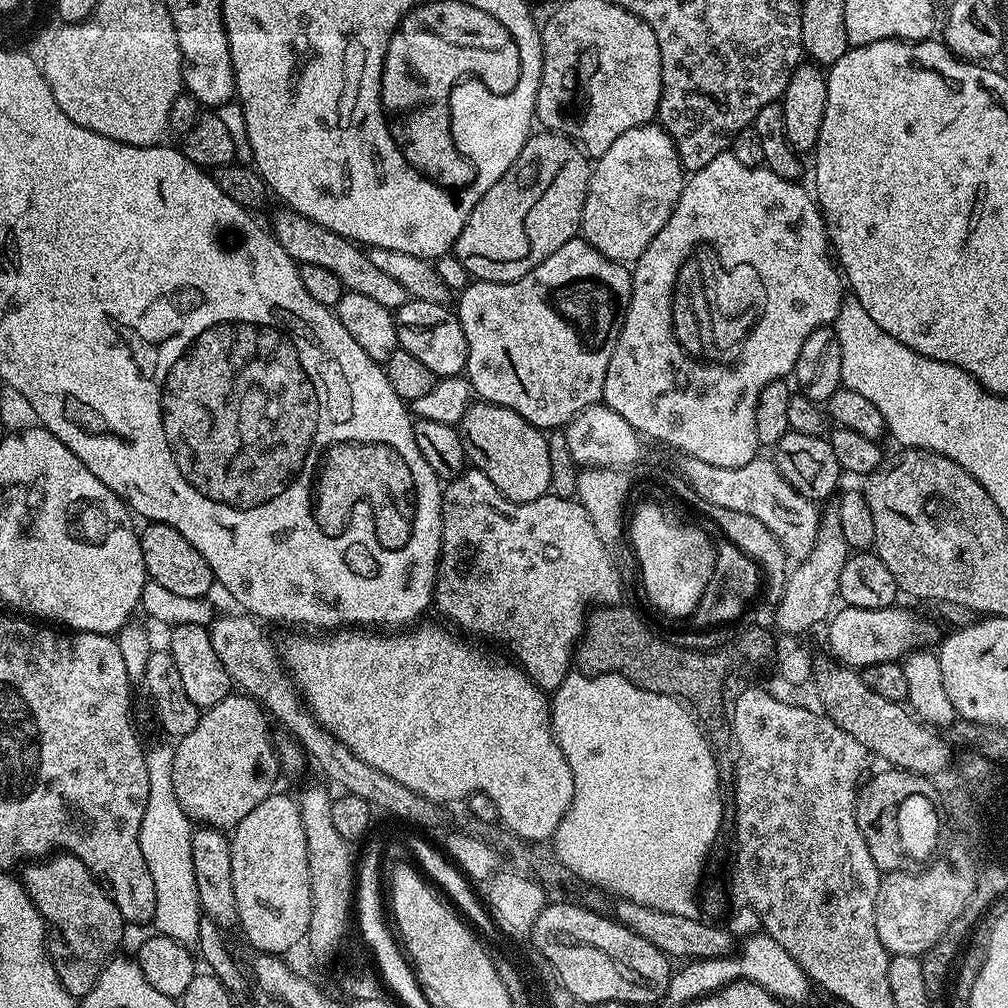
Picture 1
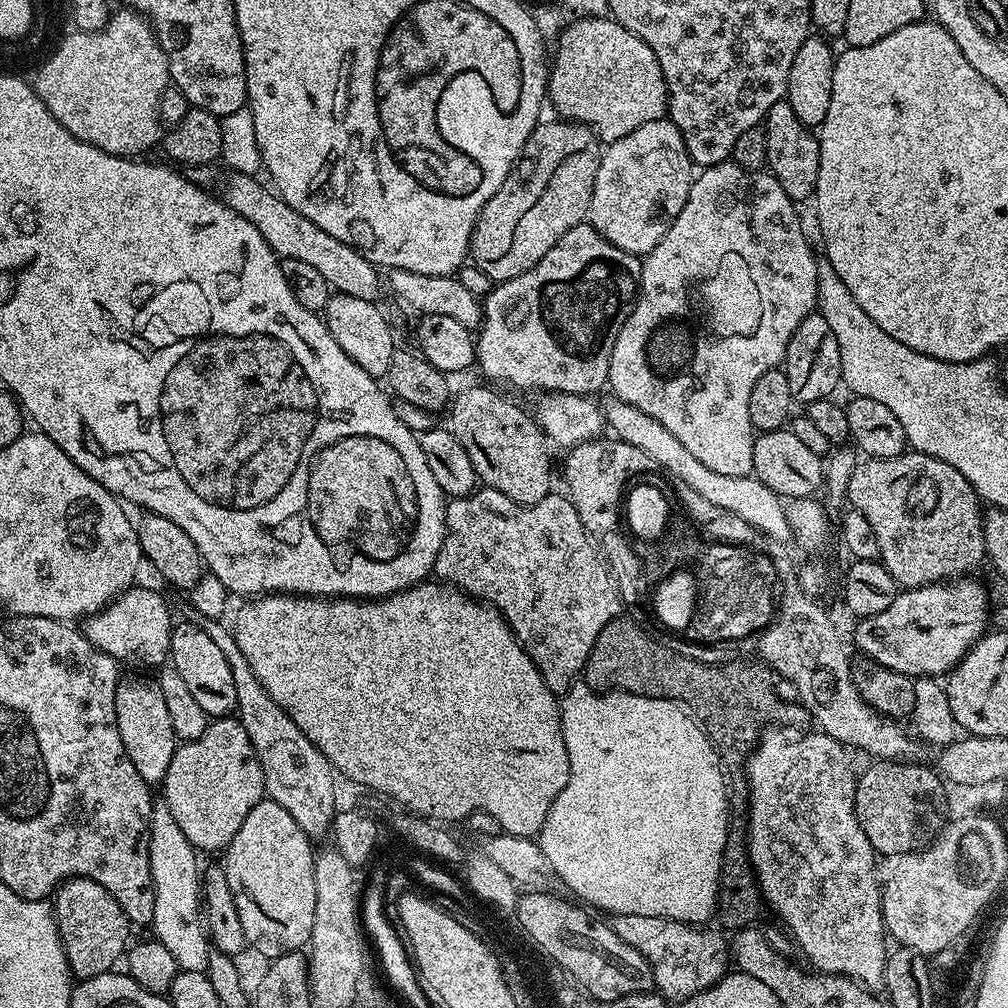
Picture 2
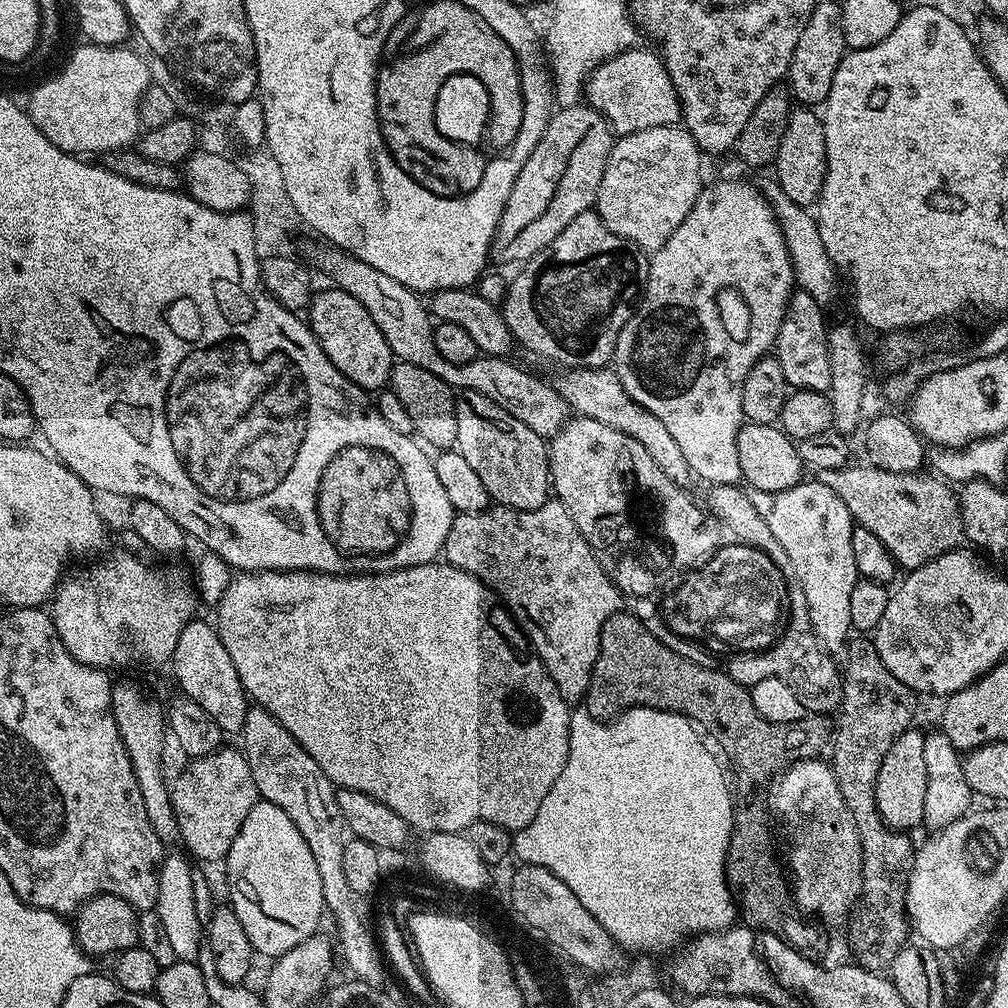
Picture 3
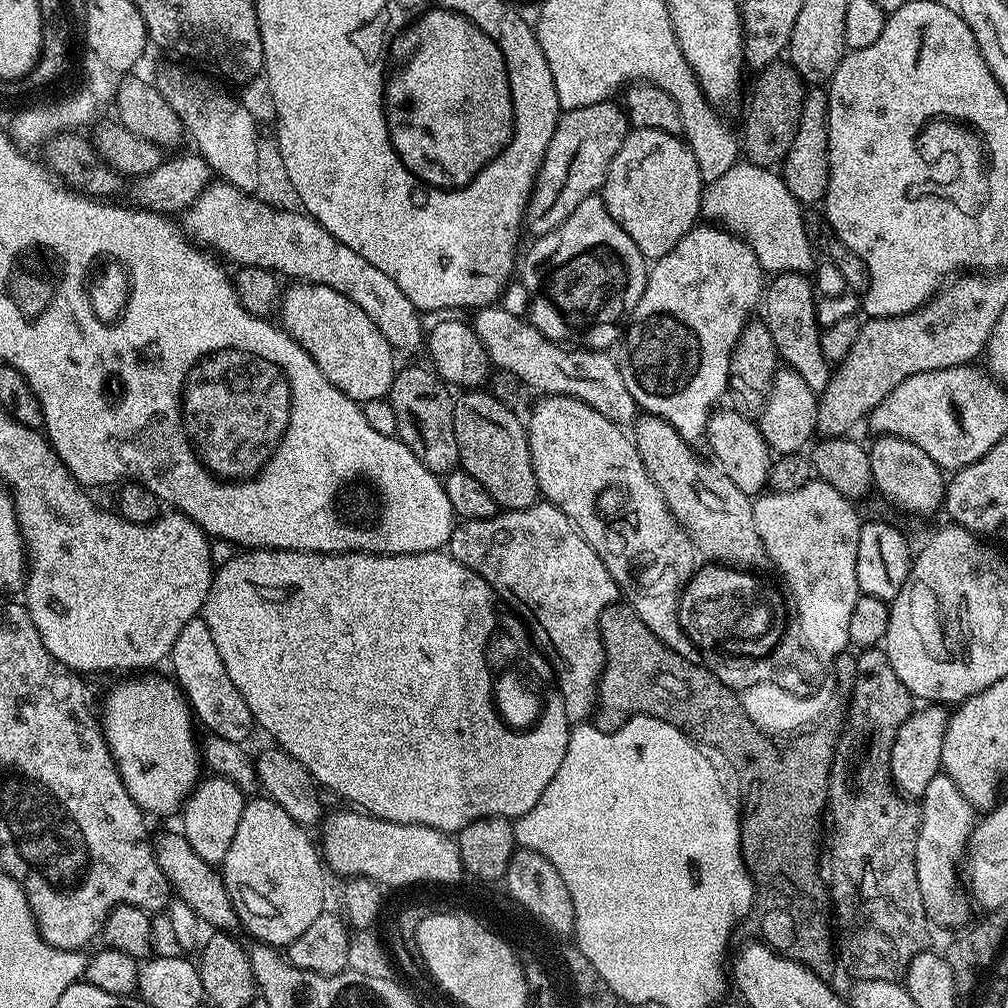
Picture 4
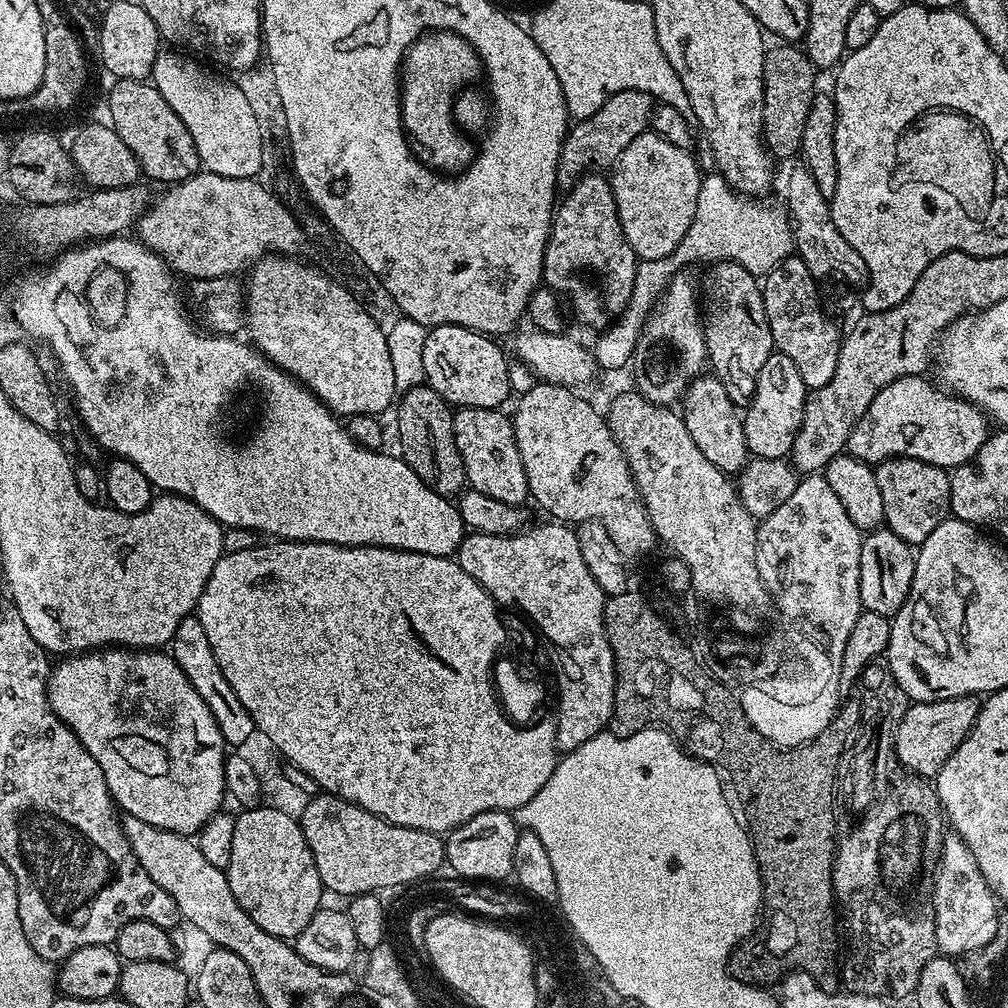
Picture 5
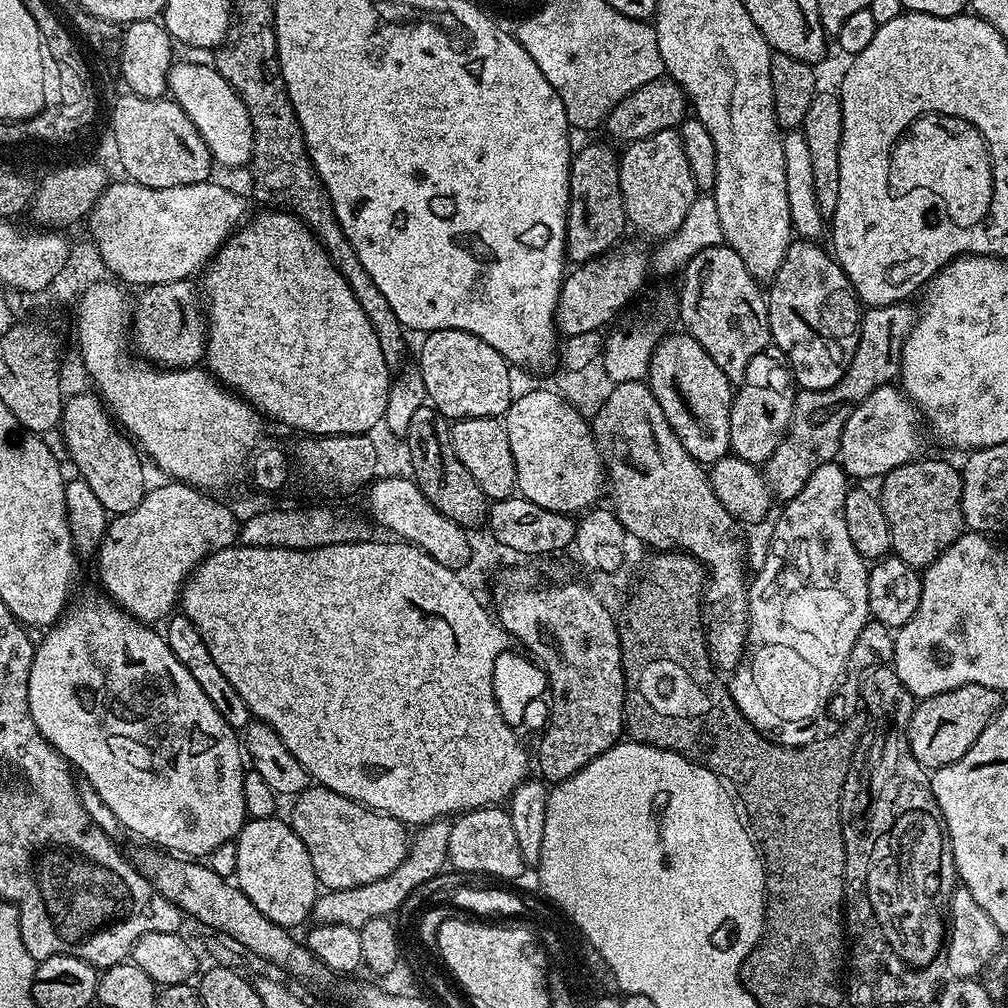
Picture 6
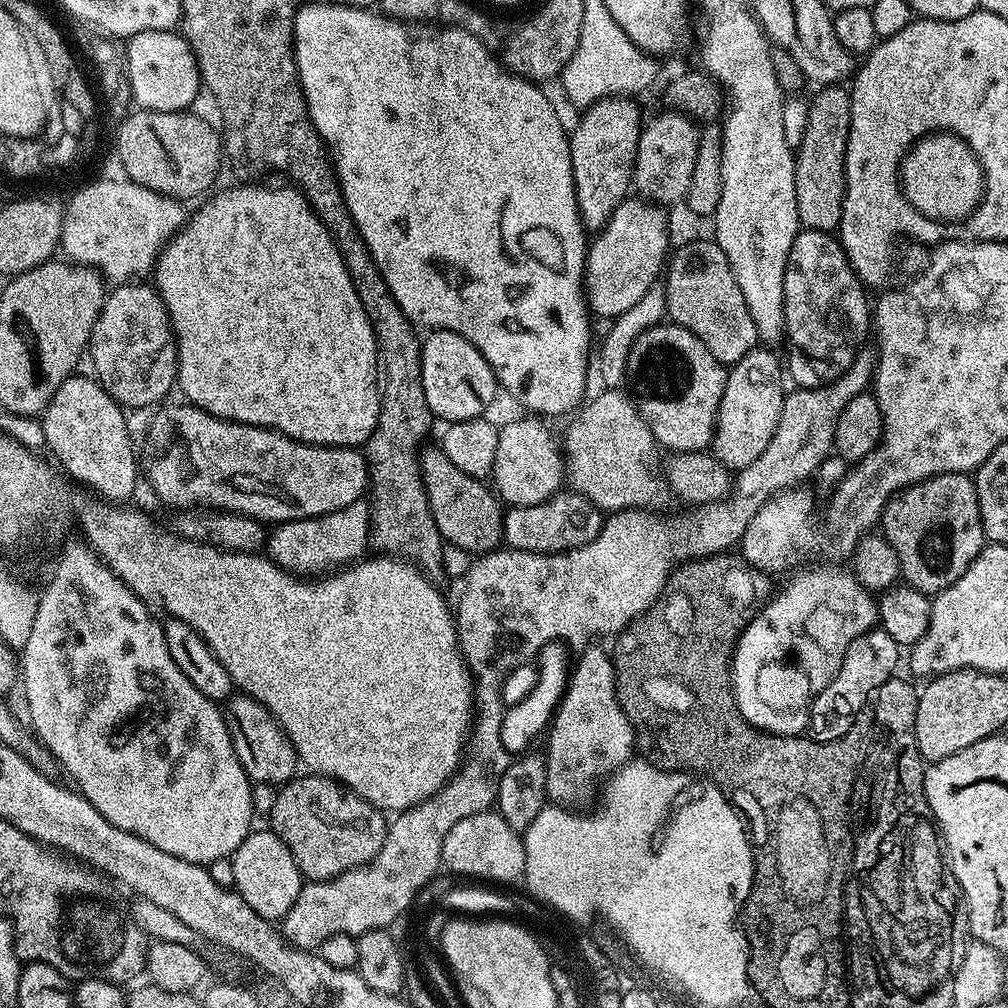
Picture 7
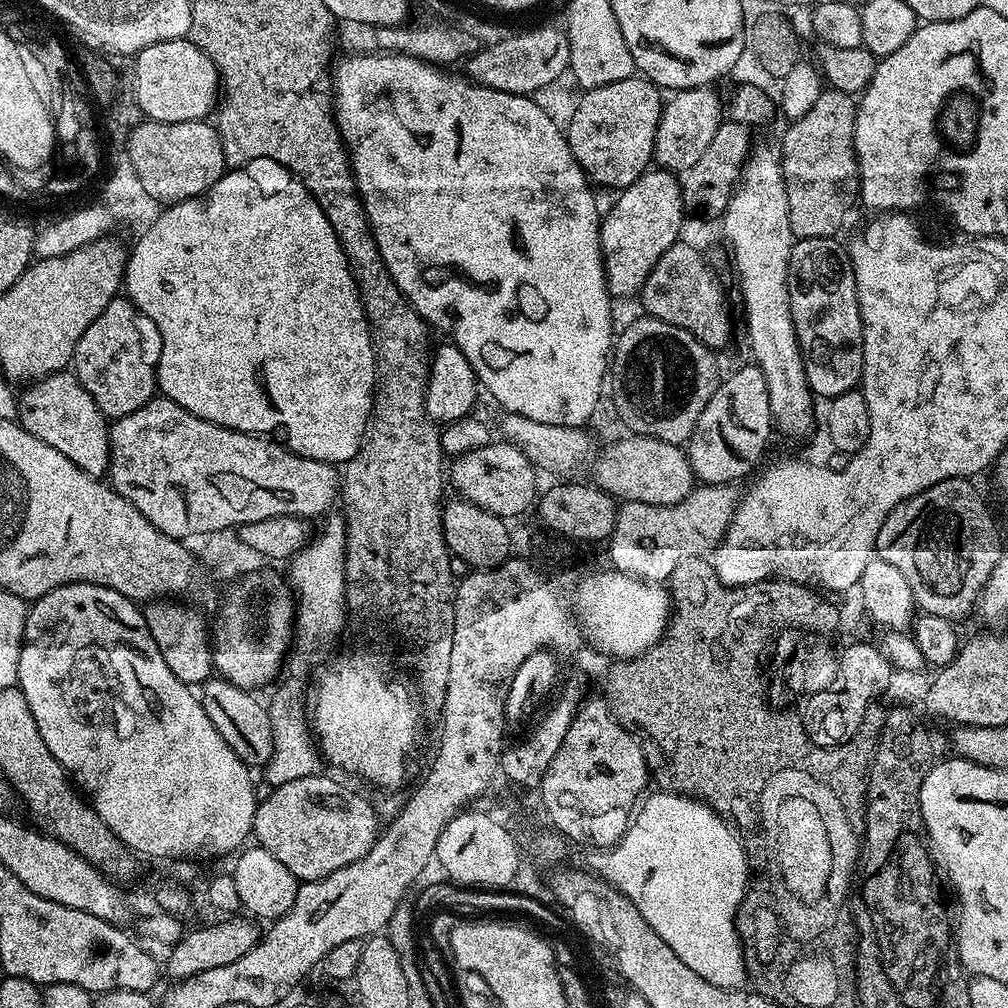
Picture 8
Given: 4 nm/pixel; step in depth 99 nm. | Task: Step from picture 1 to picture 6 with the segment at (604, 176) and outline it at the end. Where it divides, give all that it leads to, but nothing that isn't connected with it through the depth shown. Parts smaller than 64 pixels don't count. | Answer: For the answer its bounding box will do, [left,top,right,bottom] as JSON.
[619,130,698,236]

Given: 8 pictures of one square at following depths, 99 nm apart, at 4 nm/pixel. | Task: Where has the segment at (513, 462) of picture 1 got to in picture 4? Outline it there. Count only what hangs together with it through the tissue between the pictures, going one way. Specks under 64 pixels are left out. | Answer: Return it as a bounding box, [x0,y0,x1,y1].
[453,390,540,510]

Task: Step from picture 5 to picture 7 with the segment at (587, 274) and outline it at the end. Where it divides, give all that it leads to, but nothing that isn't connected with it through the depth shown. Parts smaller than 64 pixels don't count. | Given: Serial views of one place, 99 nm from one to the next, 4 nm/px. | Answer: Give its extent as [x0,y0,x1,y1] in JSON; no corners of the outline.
[568,96,642,234]

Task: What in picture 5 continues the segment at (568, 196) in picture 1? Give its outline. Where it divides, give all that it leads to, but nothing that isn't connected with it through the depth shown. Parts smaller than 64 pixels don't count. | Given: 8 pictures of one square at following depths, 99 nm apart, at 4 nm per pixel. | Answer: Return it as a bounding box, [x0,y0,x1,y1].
[556,90,654,190]

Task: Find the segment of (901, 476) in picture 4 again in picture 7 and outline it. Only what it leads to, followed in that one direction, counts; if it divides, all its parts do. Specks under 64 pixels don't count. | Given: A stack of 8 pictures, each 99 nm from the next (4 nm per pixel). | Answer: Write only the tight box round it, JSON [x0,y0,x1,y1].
[882,472,986,594]

